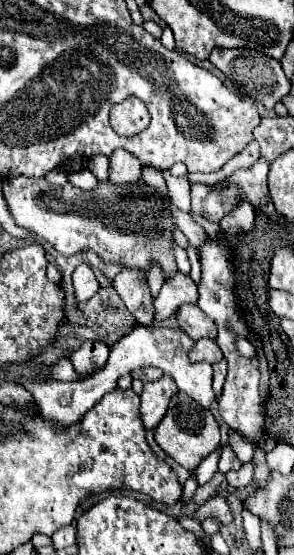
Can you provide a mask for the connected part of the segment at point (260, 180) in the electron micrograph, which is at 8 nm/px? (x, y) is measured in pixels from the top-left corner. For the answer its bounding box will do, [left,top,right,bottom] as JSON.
[192,157,278,221]

